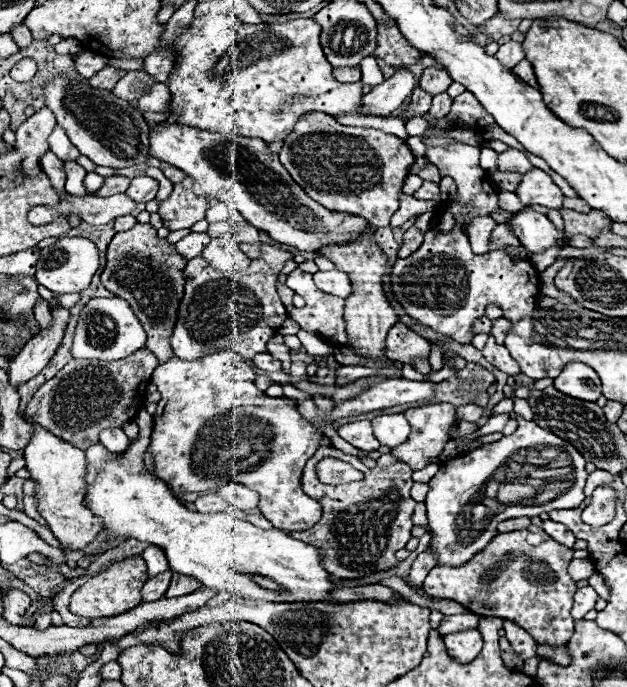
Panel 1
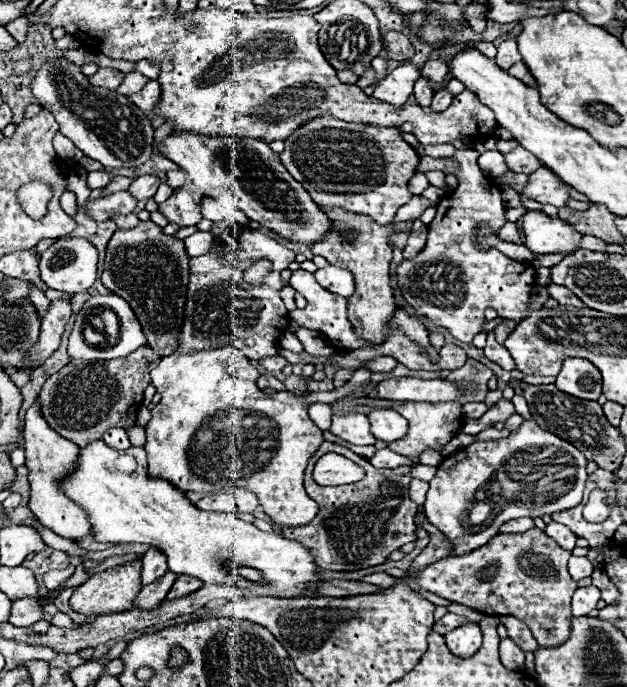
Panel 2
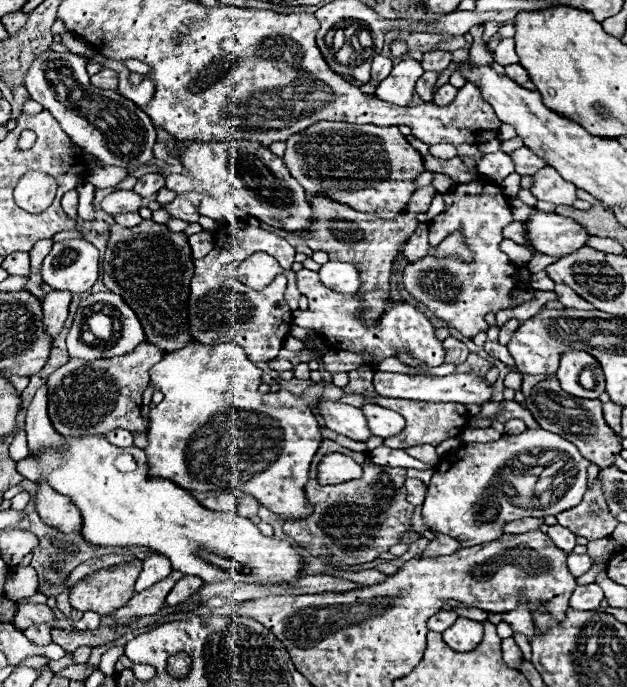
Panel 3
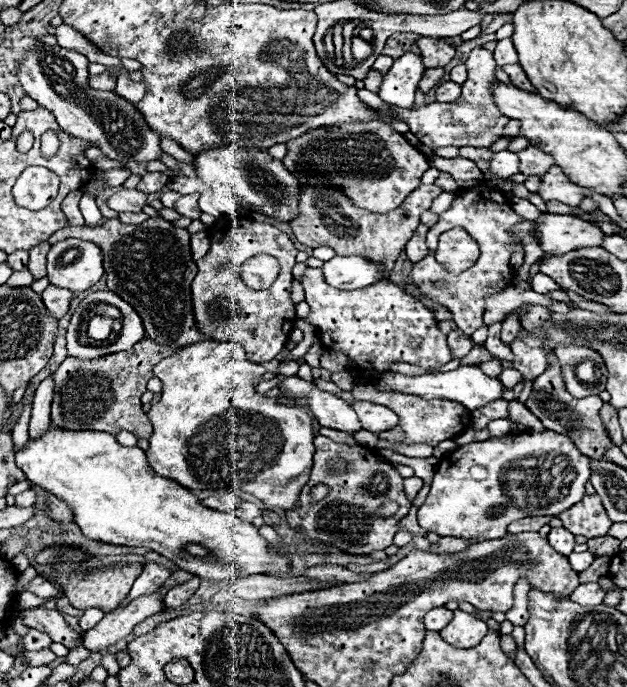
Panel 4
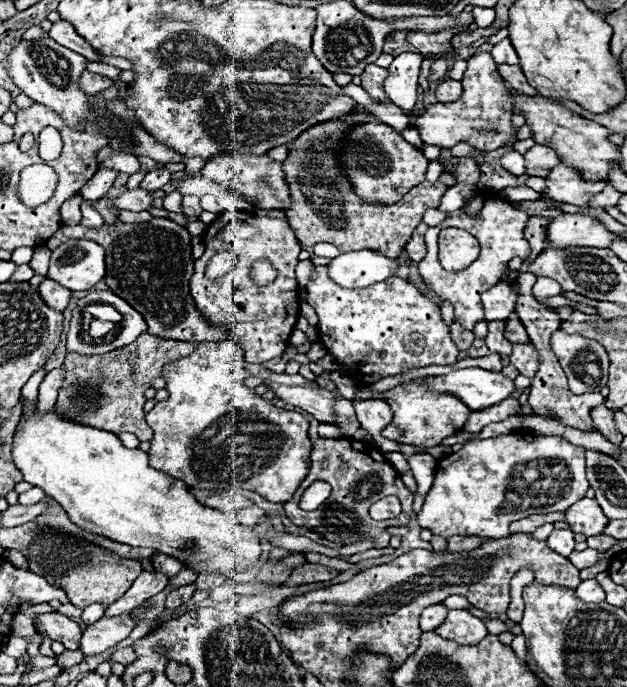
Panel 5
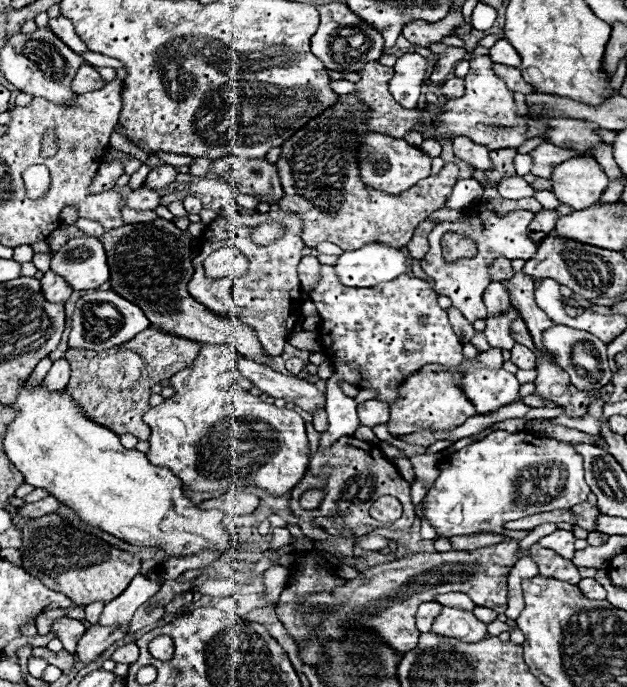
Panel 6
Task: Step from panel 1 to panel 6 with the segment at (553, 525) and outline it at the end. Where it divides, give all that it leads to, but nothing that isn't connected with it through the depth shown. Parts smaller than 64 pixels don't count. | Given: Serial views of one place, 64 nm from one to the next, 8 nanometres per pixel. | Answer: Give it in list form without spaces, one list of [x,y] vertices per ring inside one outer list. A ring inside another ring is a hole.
[[[556,530],[548,536],[544,536],[538,544],[542,544],[544,548],[550,548],[550,550],[556,550],[562,558],[566,560],[572,560],[574,556],[574,534],[570,530]]]

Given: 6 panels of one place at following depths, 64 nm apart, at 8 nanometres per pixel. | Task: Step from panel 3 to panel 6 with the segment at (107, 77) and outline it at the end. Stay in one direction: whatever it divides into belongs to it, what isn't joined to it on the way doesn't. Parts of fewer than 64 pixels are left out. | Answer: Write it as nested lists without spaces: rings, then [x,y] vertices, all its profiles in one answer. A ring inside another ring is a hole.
[[[82,64],[74,76],[74,92],[78,92],[78,94],[94,92],[94,88],[102,88],[102,84],[106,84],[106,82],[90,64]]]

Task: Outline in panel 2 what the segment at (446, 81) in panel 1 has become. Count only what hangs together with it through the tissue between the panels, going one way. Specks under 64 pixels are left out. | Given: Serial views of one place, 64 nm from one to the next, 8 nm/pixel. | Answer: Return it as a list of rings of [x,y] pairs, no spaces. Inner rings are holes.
[[[428,60],[422,68],[422,76],[426,76],[430,80],[430,86],[434,92],[444,88],[446,74],[448,74],[448,66],[444,60]]]

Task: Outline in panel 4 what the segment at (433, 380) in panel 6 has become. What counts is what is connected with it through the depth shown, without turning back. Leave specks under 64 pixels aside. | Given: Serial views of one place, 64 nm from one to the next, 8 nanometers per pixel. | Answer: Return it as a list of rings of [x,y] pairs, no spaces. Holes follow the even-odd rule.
[[[356,386],[352,390],[352,396],[356,400],[366,400],[374,404],[382,404],[390,410],[394,410],[400,416],[400,424],[394,430],[378,434],[382,440],[388,440],[392,444],[430,444],[436,446],[442,440],[450,440],[464,432],[466,424],[470,422],[470,412],[462,408],[458,402],[450,400],[424,400],[418,396],[406,396],[406,394],[396,394],[396,392],[378,392],[374,386]]]

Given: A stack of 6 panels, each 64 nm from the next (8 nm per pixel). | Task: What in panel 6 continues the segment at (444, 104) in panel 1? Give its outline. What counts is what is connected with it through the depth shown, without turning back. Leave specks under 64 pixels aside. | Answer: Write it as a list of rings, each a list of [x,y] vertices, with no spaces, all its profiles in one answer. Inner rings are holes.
[[[450,78],[442,84],[442,98],[446,100],[454,100],[460,98],[464,94],[464,82],[462,78]]]

